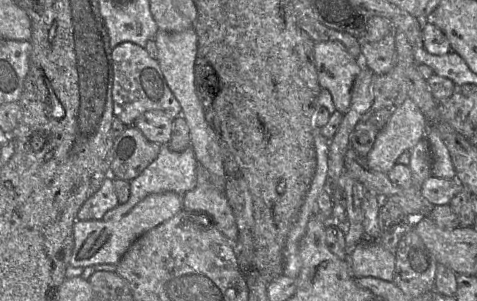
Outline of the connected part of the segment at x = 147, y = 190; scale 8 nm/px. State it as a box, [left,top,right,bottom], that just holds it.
[101,145,197,220]

